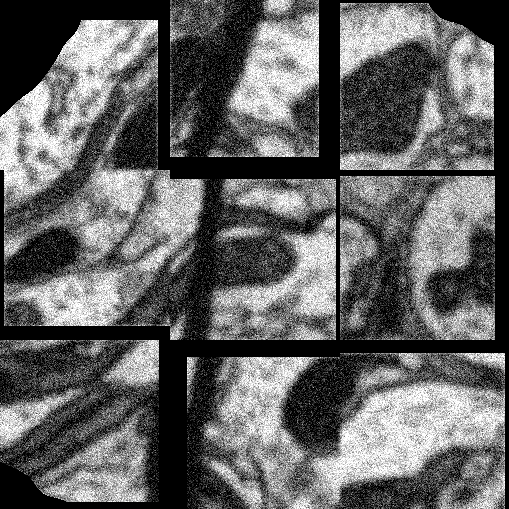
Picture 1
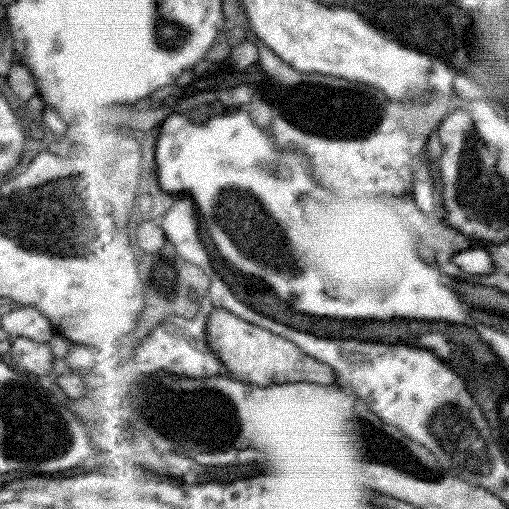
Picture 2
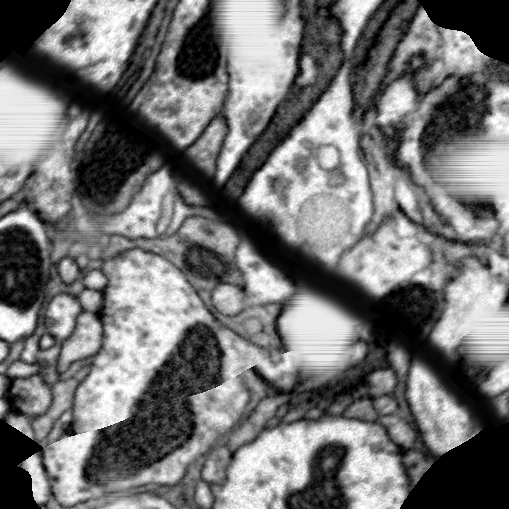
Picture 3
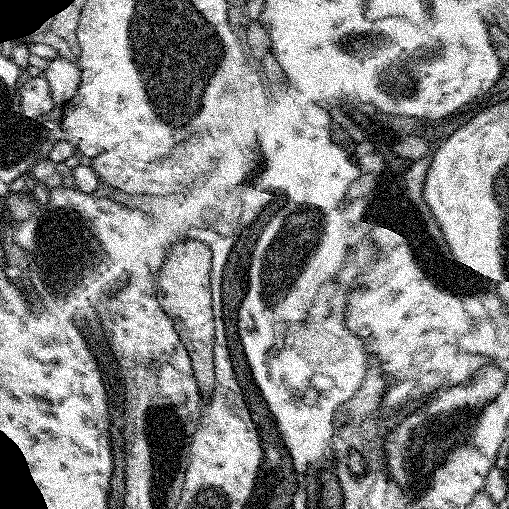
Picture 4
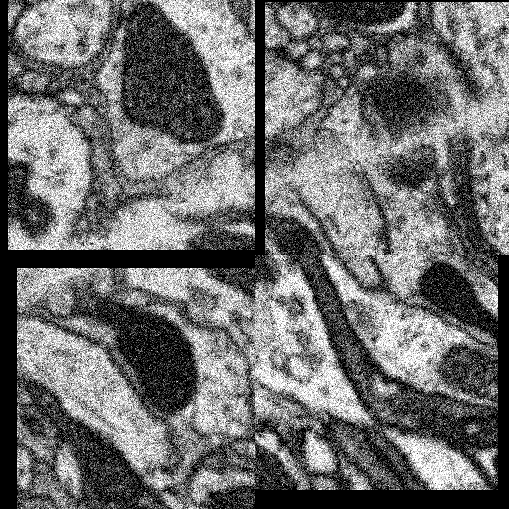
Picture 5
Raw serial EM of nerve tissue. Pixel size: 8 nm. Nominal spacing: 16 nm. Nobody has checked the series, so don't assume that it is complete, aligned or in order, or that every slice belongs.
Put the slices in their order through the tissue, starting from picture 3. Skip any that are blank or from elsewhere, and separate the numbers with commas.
3, 5, 2, 1, 4

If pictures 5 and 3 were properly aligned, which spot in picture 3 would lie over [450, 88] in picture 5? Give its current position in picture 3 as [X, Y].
[70, 140]

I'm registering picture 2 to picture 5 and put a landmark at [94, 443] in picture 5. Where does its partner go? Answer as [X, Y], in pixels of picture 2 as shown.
[385, 23]

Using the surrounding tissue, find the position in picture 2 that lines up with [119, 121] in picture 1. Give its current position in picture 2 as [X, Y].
[214, 461]

